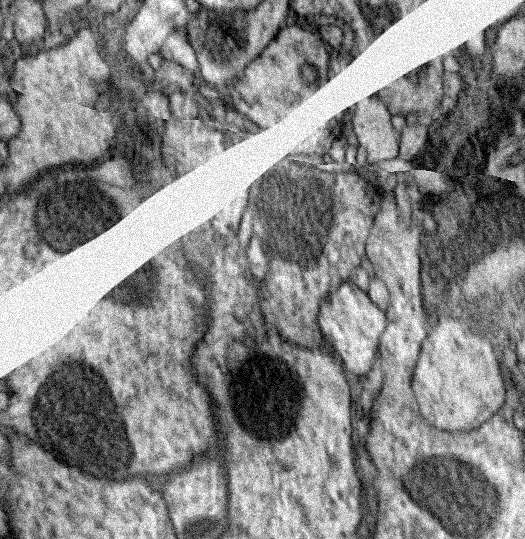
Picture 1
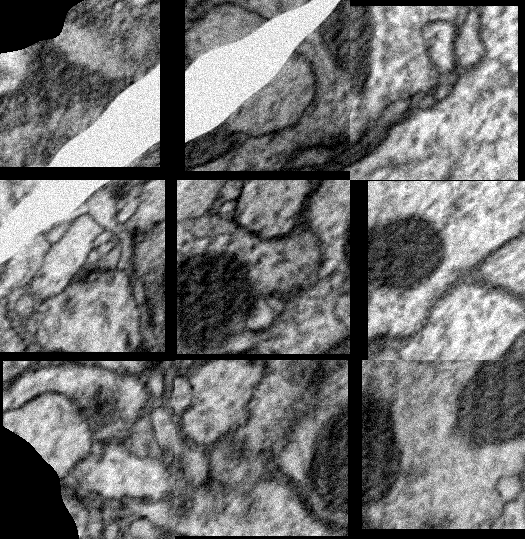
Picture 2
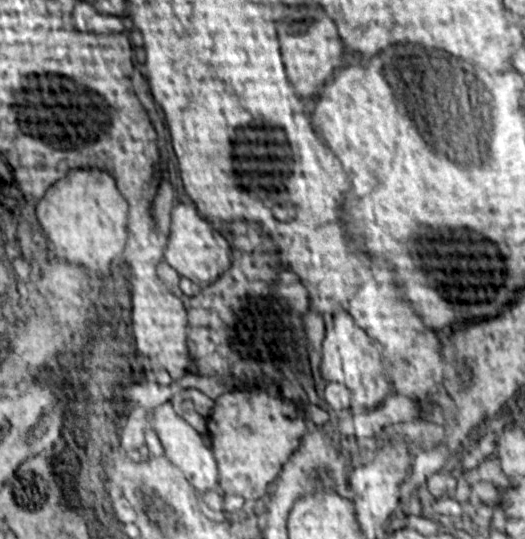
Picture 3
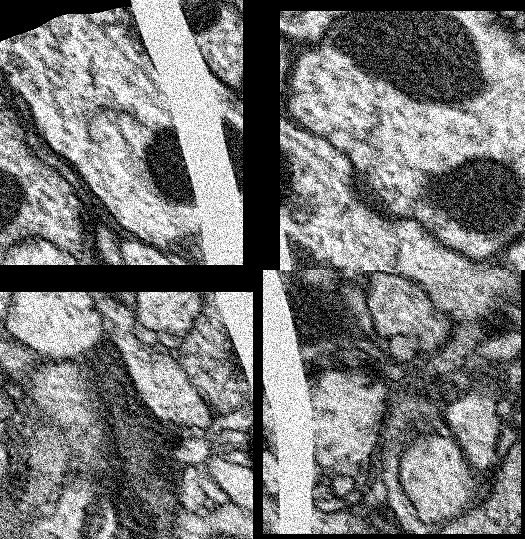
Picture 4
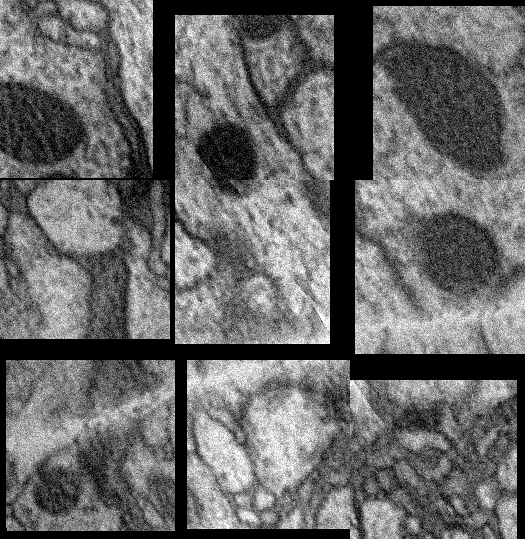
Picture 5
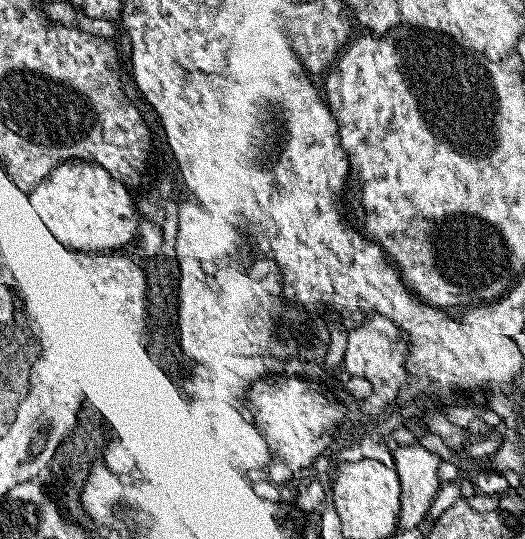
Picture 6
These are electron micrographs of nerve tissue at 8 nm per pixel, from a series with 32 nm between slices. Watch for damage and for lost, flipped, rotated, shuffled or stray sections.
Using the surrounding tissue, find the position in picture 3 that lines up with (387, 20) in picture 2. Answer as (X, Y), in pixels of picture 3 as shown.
(60, 60)

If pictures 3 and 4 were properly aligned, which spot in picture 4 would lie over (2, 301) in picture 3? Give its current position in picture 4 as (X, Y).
(5, 426)

